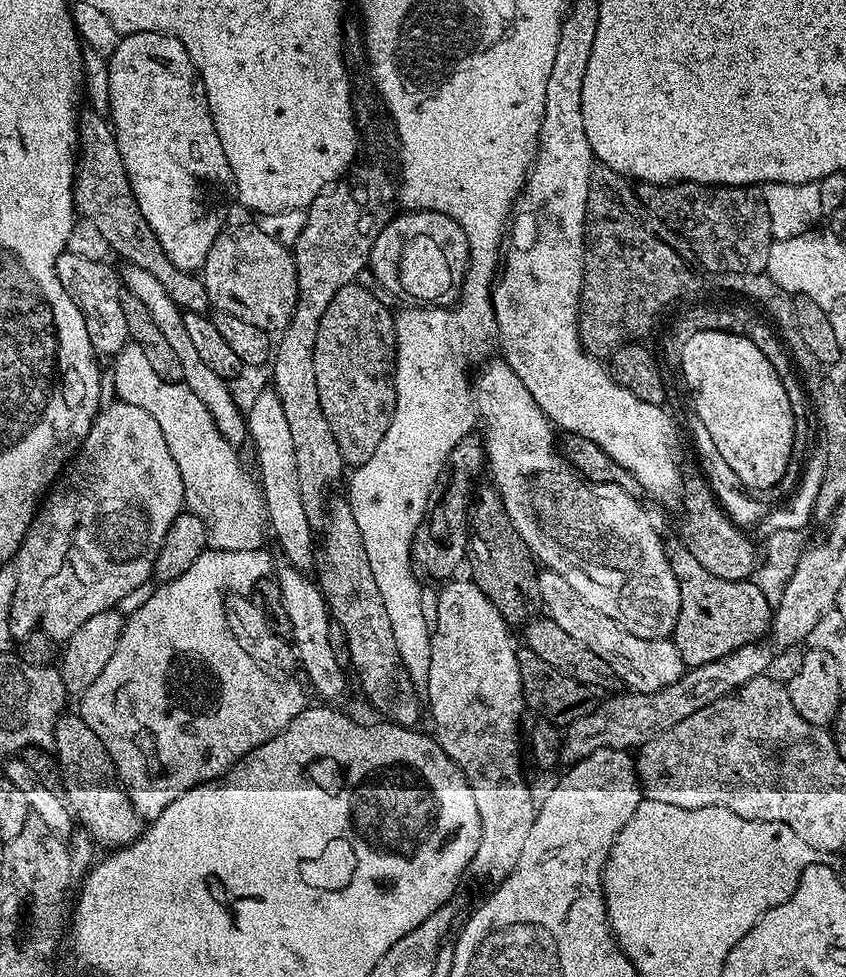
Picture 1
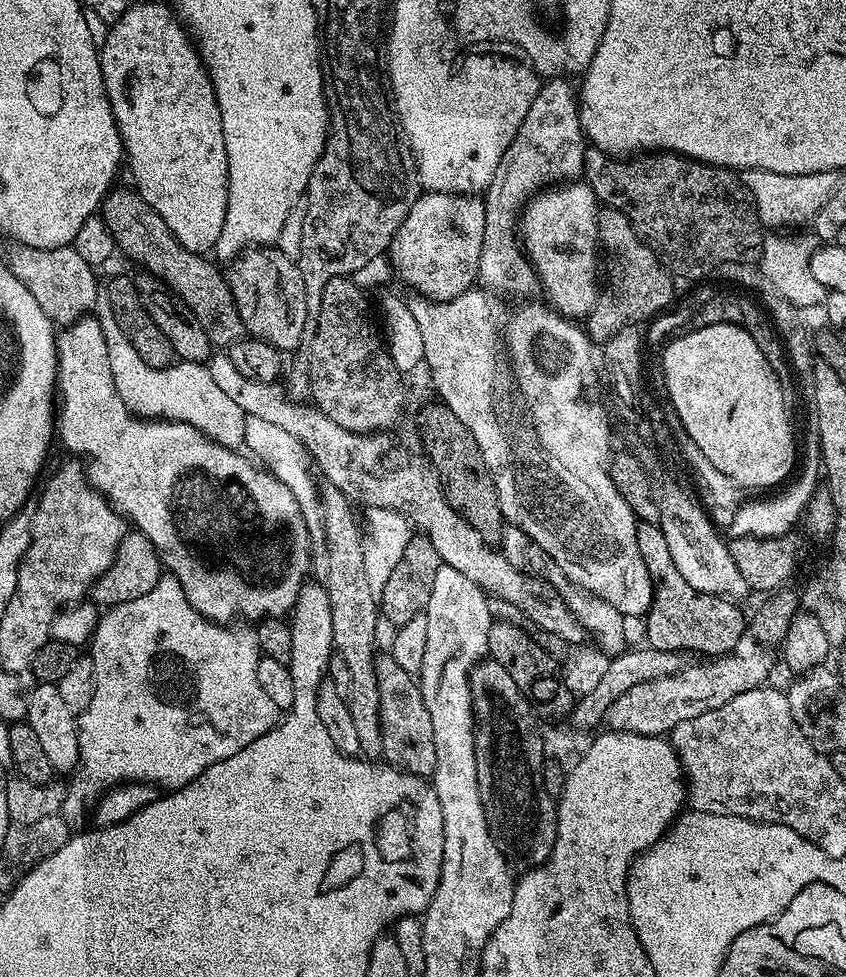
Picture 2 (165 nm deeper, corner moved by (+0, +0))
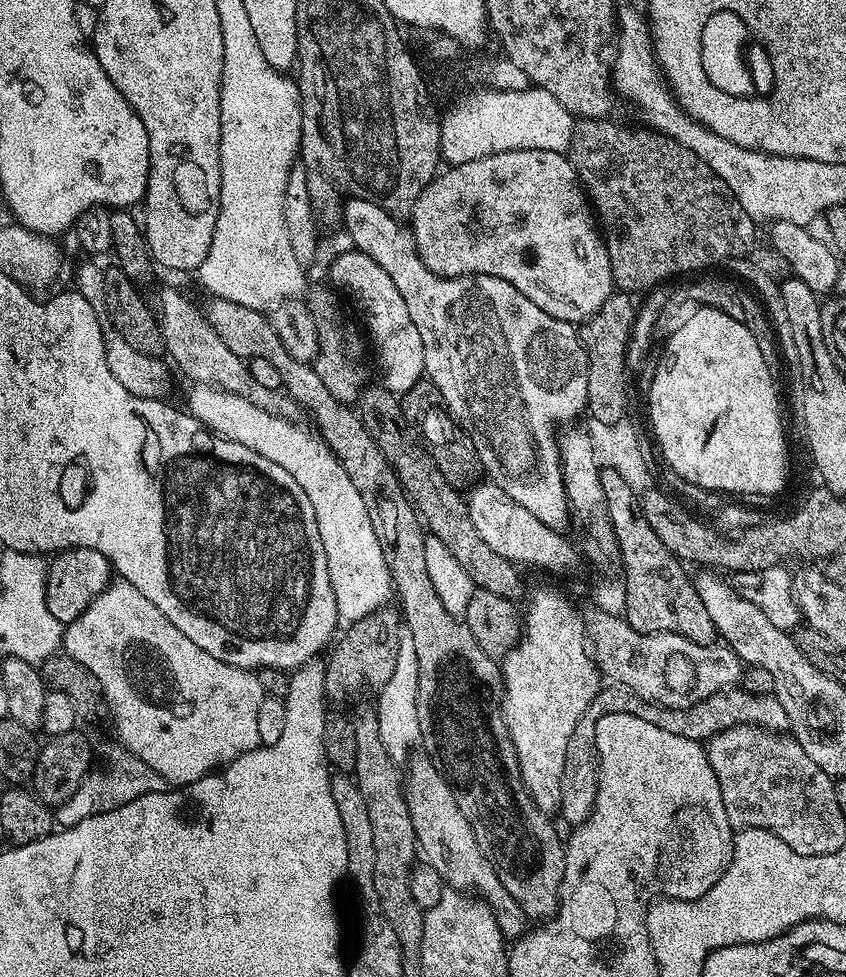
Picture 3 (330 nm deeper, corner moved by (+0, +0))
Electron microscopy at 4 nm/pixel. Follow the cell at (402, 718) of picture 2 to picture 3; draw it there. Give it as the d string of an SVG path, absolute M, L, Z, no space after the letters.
M427 754L415 756L413 755L406 764L408 776L406 772L404 797L414 822L417 849L422 853L423 859L427 864L434 870L438 870L438 874L444 879L444 883L449 889L465 894L475 894L484 903L491 906L494 918L500 927L501 935L505 938L523 936L526 931L526 917L522 906L518 906L518 902L514 902L514 898L510 898L510 894L506 891L506 886L502 886L494 866L490 866L482 846L478 846L478 838L474 838L474 830L470 826L470 822L466 822L466 814L462 814L462 810L458 810L458 802L454 798L452 787L448 785L448 779L440 773L439 768L436 766L436 761L431 756Z

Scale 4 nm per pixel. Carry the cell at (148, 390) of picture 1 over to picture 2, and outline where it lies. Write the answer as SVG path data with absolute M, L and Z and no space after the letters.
M106 294L97 295L94 310L106 341L106 354L109 355L115 392L133 415L141 419L182 421L202 430L211 440L233 450L243 445L247 416L242 408L215 384L204 364L180 360L168 368L147 366L115 321Z

